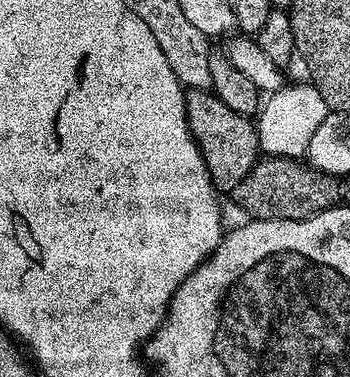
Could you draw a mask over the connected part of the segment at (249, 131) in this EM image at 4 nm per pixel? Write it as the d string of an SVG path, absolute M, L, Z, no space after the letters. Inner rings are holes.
M190 88L186 92L186 117L190 132L206 163L210 181L219 193L233 193L234 188L244 182L260 159L255 121L251 117L236 114L236 110L224 106L224 102L220 102L213 91L205 88Z

